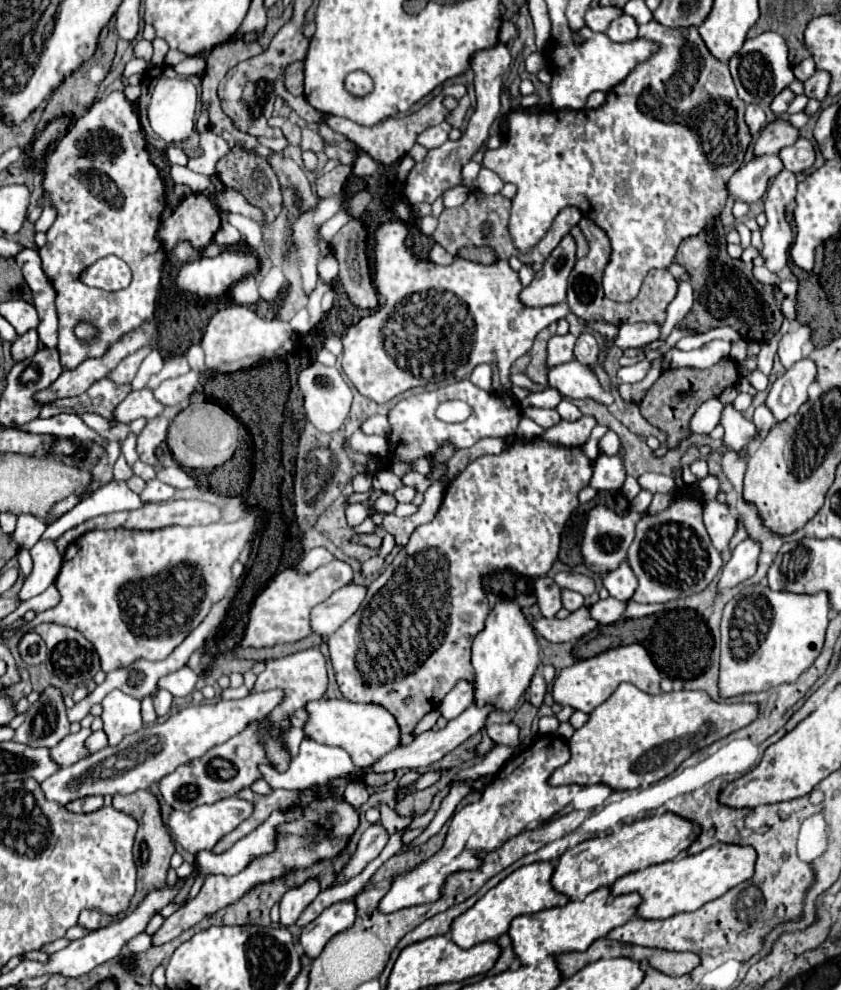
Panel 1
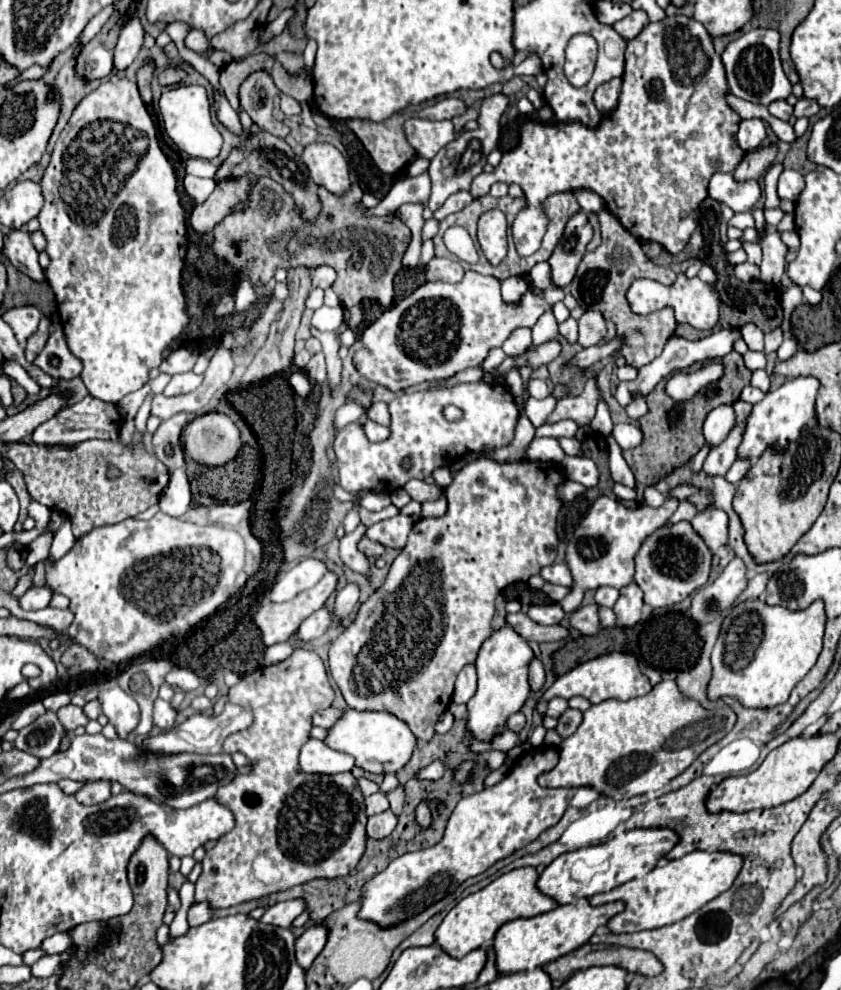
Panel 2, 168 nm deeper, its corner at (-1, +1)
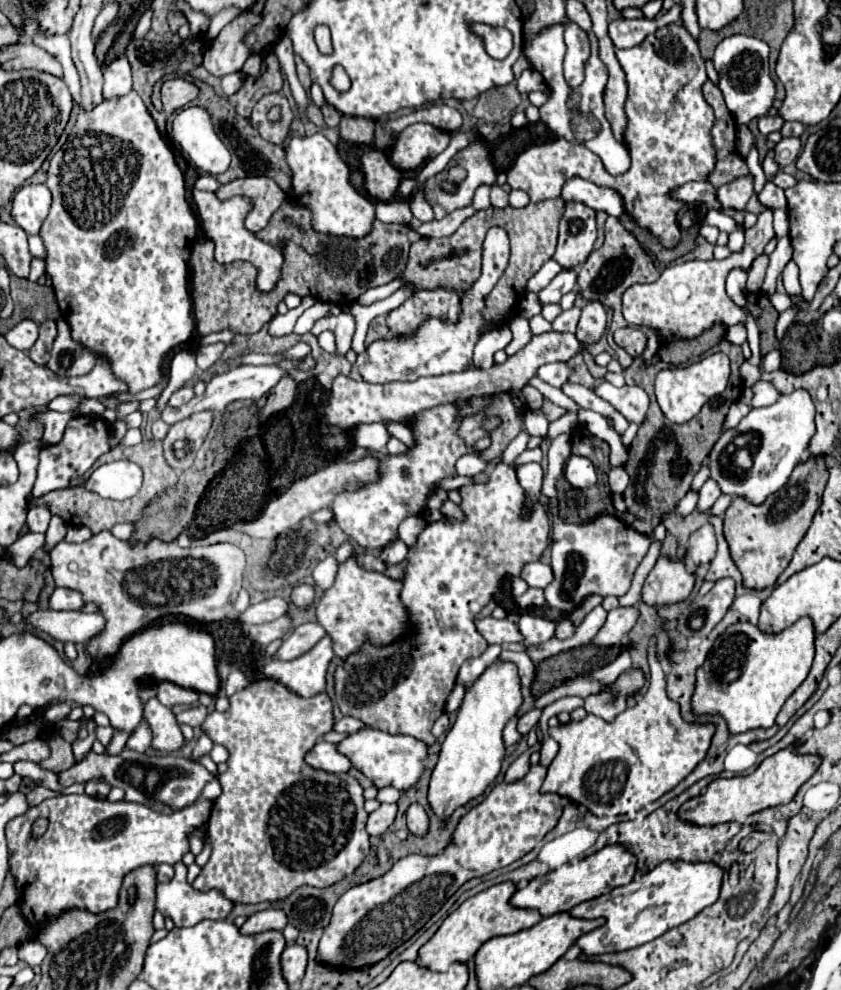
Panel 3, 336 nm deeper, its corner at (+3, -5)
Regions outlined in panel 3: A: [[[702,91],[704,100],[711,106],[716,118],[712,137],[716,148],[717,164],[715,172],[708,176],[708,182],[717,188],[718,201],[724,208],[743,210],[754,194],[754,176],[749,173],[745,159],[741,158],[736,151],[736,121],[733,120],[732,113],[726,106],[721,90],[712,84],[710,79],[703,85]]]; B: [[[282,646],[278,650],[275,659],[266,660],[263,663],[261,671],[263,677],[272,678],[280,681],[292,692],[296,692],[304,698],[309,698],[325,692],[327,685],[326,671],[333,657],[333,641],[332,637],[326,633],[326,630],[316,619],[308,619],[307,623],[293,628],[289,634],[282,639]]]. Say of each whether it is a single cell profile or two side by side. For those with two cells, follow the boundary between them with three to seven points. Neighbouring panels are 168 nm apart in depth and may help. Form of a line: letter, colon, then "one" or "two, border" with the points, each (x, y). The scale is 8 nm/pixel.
A: two, border (748, 174), (740, 175), (717, 189)
B: two, border (326, 634), (312, 647), (292, 659), (275, 659)

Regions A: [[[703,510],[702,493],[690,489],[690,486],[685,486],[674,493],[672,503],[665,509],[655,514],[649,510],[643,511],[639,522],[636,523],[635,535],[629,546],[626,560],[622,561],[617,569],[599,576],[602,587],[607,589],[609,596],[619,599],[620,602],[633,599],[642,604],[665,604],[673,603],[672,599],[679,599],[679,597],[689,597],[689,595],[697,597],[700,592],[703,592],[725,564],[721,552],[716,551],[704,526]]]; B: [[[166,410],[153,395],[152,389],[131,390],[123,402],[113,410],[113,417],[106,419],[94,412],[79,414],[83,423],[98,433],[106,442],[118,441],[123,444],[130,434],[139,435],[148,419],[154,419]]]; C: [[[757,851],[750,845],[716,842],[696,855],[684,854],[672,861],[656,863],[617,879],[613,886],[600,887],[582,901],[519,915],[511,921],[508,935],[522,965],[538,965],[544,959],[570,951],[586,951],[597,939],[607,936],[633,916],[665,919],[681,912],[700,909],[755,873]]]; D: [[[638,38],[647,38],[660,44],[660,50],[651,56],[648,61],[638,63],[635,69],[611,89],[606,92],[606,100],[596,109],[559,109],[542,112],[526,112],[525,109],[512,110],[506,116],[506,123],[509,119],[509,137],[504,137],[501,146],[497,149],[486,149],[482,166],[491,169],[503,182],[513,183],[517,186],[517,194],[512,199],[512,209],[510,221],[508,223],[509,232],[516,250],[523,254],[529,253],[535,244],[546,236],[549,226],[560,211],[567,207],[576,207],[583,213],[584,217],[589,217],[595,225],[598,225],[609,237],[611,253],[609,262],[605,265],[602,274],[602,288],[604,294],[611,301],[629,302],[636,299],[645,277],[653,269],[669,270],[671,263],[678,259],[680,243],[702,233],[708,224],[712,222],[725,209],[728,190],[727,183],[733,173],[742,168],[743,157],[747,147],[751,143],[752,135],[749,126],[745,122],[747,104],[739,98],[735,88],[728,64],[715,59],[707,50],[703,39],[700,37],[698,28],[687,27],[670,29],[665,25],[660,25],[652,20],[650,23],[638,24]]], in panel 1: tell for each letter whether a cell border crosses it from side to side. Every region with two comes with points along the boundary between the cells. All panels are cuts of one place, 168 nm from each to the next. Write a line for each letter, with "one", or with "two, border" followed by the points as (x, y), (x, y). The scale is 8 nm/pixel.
A: two, border (626, 560), (637, 580), (632, 598)
B: two, border (113, 417), (121, 419), (143, 417), (146, 420)
C: two, border (611, 888), (613, 894), (635, 891), (641, 897), (642, 902), (635, 911), (636, 915)
D: one

